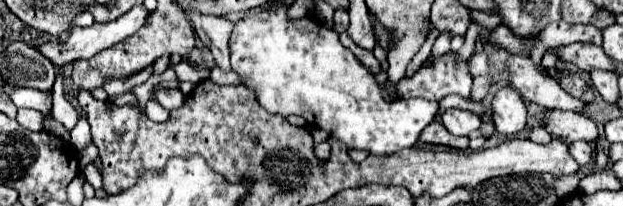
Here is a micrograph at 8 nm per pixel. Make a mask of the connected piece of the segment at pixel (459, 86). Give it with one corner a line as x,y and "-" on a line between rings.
449,51
433,61
425,61
413,77
401,79
395,91
403,99
423,97
429,101
441,101
445,95
457,93
471,101
473,77
469,73
469,61
457,61
457,53

